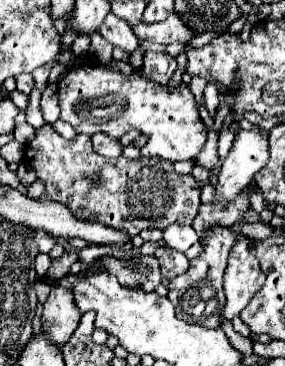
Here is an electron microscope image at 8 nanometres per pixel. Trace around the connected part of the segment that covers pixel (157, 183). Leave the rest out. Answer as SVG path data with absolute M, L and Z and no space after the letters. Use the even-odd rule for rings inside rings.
M50 125L36 129L36 137L26 147L26 161L38 179L46 183L42 199L66 203L74 215L106 223L106 227L126 231L130 237L148 227L166 229L174 223L192 225L200 207L200 185L192 175L178 175L172 163L158 157L138 157L134 161L126 157L106 159L92 149L90 137L76 135L76 139L68 141ZM94 177L102 177L102 185L94 187L90 183Z

